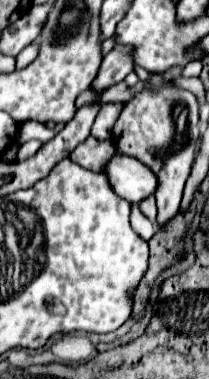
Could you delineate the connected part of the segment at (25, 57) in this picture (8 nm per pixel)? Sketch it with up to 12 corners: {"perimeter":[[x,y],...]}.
{"perimeter":[[36,42],[16,56],[16,68],[28,66],[36,58]]}

